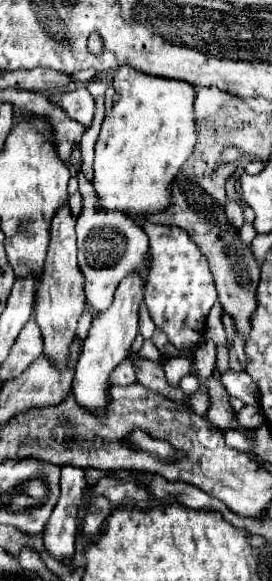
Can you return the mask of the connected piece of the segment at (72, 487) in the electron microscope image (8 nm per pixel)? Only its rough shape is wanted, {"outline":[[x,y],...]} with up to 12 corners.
{"outline":[[66,464],[44,546],[62,562],[74,554],[76,516],[88,488],[84,468]]}

